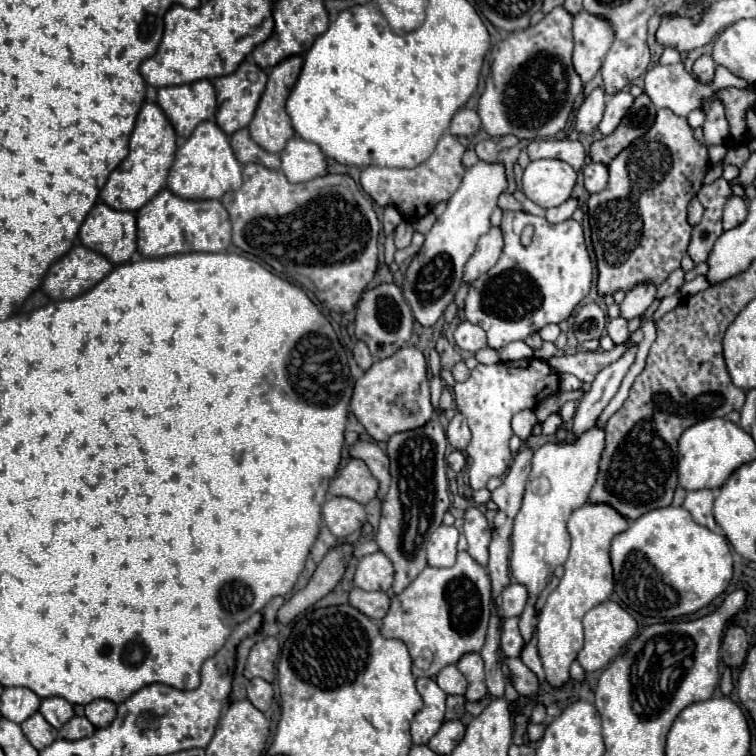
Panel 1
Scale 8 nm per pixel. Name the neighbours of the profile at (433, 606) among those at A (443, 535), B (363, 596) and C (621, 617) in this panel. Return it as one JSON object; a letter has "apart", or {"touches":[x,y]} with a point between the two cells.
{"A":{"touches":[444,567]},"B":{"touches":[388,607]},"C":"apart"}

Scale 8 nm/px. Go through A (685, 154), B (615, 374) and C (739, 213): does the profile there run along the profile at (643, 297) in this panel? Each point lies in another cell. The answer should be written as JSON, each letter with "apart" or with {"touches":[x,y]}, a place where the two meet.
{"A":{"touches":[642,283]},"B":"apart","C":"apart"}

